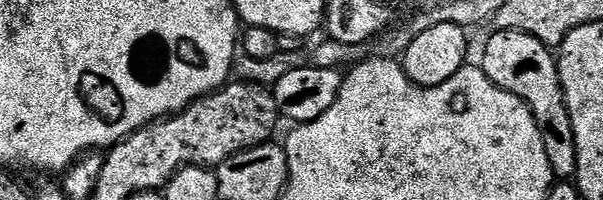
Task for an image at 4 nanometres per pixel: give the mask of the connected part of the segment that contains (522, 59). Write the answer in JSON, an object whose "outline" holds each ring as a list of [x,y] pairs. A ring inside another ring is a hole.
{"outline":[[[495,30],[493,34],[482,51],[482,72],[497,87],[520,97],[530,106],[532,117],[540,129],[540,137],[544,140],[544,153],[548,153],[548,165],[559,180],[573,180],[578,174],[576,133],[572,129],[572,117],[568,113],[558,76],[555,52],[528,33]]]}

